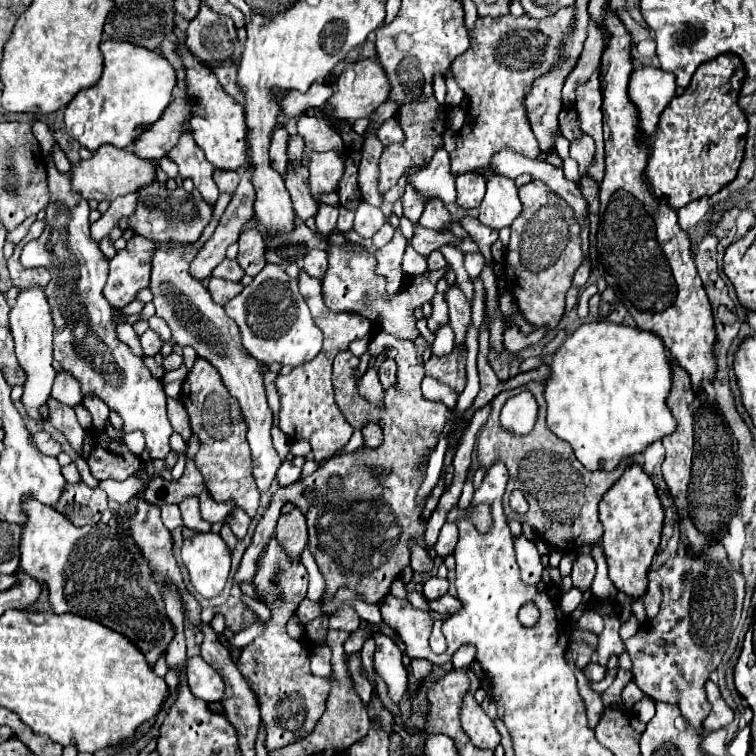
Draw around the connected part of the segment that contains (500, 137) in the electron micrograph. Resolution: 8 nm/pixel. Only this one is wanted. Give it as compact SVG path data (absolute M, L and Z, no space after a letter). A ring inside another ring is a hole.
M563 7L545 19L533 19L529 15L503 15L499 19L477 17L469 33L471 47L451 65L457 85L471 99L469 119L473 123L469 137L457 137L457 147L451 153L451 171L455 175L483 169L501 149L515 149L529 159L539 157L539 143L531 131L523 97L531 83L557 59L559 47L571 31L573 15L575 7Z

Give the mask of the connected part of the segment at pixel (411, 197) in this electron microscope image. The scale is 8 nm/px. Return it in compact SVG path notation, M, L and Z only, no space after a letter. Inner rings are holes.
M407 185L405 195L403 195L403 211L405 211L405 217L407 217L413 225L417 225L419 215L423 213L423 201L417 197L417 193L413 191L411 185Z

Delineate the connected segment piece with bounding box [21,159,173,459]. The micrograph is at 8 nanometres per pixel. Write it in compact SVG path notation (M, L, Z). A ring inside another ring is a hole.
M47 159L47 179L49 179L49 191L51 201L47 205L47 217L45 217L45 231L39 239L29 241L21 251L21 265L43 265L51 273L51 283L45 287L53 321L55 321L55 341L53 341L53 357L61 363L65 371L69 371L79 383L83 395L97 395L107 403L107 407L121 415L123 419L123 431L141 431L145 435L145 445L151 455L151 459L163 459L171 447L169 437L173 433L171 423L167 419L167 395L163 391L163 385L159 379L155 379L149 369L143 363L143 357L135 355L131 347L121 343L115 337L115 321L113 321L113 307L103 297L103 285L109 275L109 259L99 249L99 243L91 239L89 233L89 205L85 199L81 199L77 193L71 191L71 179L69 173L61 175L51 159Z

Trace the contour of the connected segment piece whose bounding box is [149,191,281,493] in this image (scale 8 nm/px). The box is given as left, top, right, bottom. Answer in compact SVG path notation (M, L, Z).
M221 193L217 203L215 203L215 217L209 223L209 227L203 231L201 239L193 245L187 247L177 247L171 243L169 249L161 249L155 251L153 255L153 273L151 273L151 293L153 293L153 305L157 309L157 317L161 317L173 335L173 341L177 345L191 345L199 357L207 359L221 375L223 383L227 385L229 393L239 401L241 405L241 413L249 425L249 433L247 433L247 441L251 445L251 455L253 455L253 477L257 481L257 487L261 493L265 493L271 483L275 481L277 469L281 465L281 459L271 443L271 427L273 427L273 413L267 405L267 397L265 397L265 387L263 387L263 373L261 373L261 365L257 363L257 359L253 359L241 345L241 335L239 335L239 327L235 321L231 321L227 317L227 313L223 311L221 305L217 305L209 291L203 287L201 281L193 279L189 275L189 261L191 255L195 257L195 253L199 251L199 247L203 247L203 243L213 235L215 227L217 227L217 219L223 215L223 211L227 209L229 201L231 201L231 193Z

